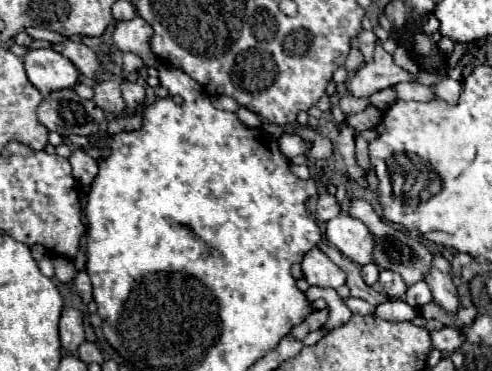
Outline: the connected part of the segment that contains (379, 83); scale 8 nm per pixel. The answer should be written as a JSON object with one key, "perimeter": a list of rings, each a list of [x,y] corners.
{"perimeter":[[[381,46],[375,48],[375,58],[369,64],[363,64],[355,74],[349,78],[349,94],[355,98],[371,96],[385,88],[391,88],[399,82],[417,82],[417,74],[411,74],[399,68],[391,54],[387,54]]]}

